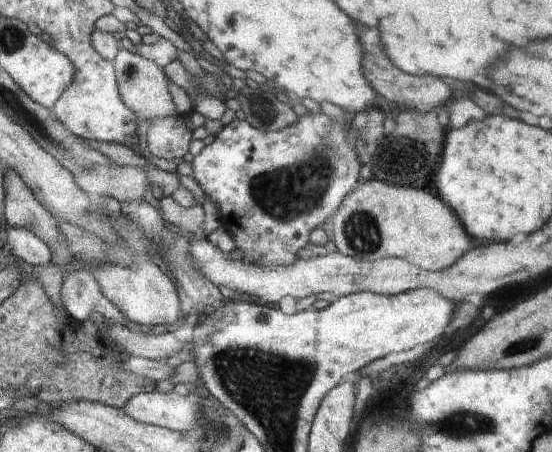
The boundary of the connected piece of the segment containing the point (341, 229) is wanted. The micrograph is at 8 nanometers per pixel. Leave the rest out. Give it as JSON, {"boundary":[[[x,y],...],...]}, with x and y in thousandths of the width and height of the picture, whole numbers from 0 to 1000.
{"boundary":[[[678,396],[645,414],[601,489],[603,535],[612,555],[661,580],[728,571],[757,593],[790,602],[824,586],[851,551],[848,515],[804,445],[783,440],[764,418],[732,418]]]}

